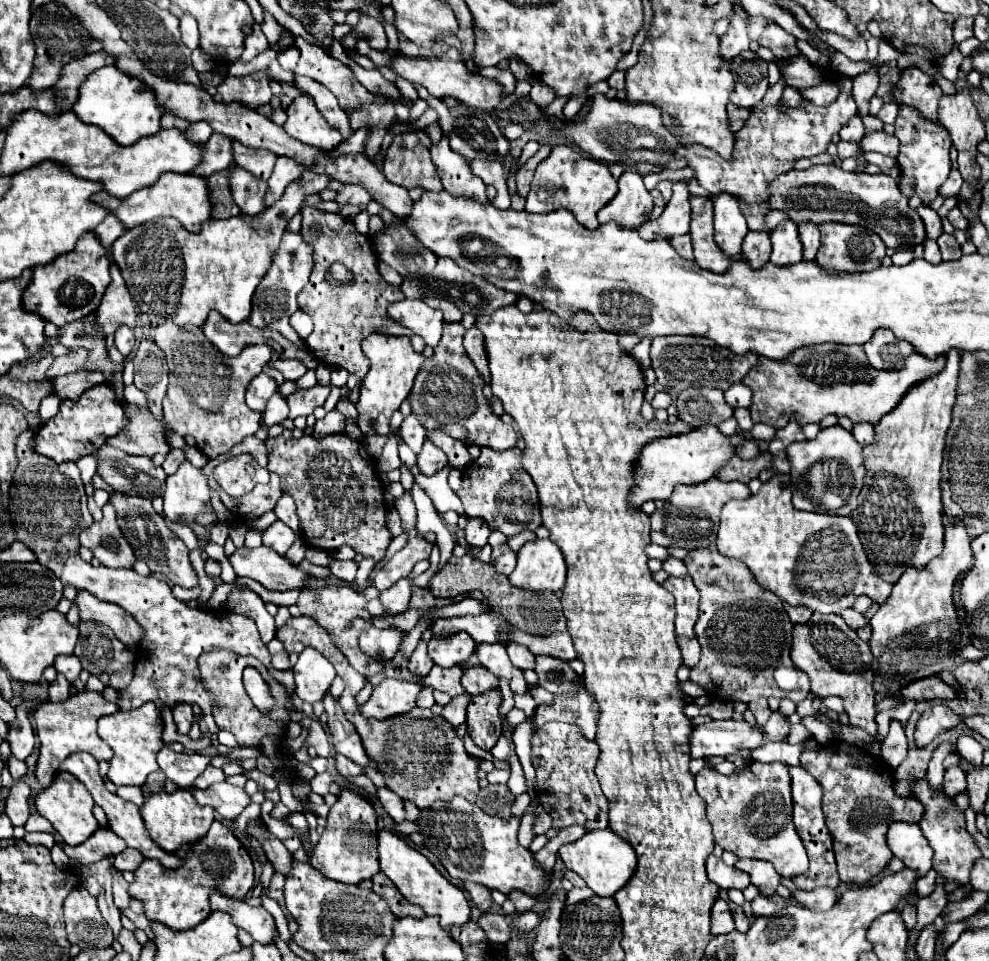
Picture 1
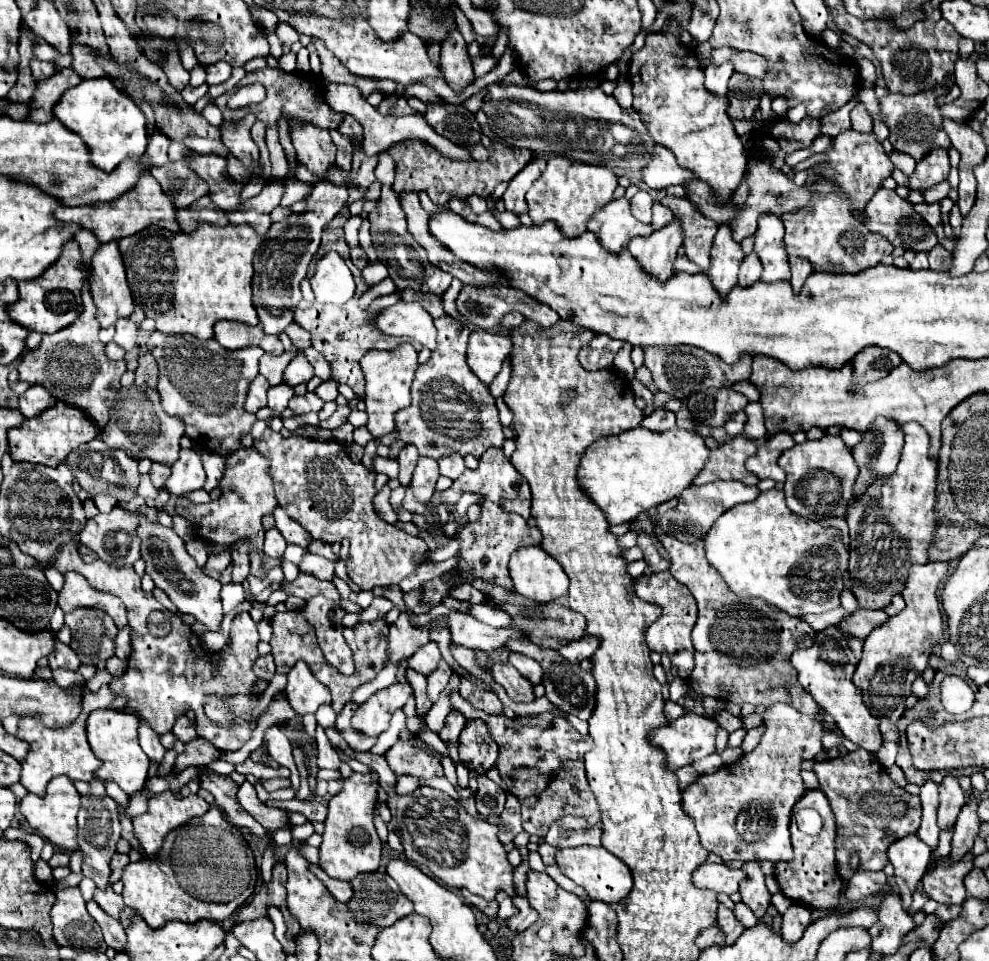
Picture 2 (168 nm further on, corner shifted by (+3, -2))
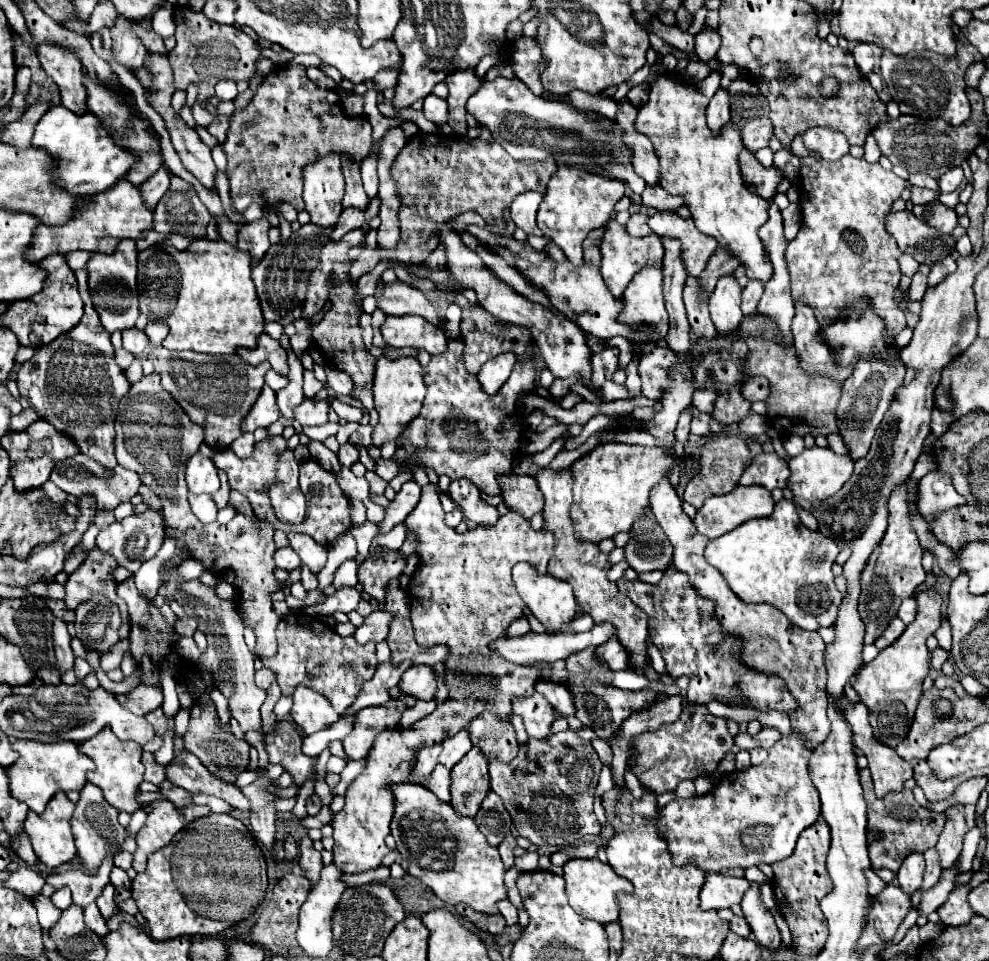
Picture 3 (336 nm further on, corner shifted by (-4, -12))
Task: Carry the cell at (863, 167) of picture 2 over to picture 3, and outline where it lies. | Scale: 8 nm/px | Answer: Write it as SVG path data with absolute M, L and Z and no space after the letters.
M851 154L843 156L837 162L815 160L811 156L807 160L801 160L799 182L801 228L797 238L791 240L785 250L793 300L805 302L809 308L813 308L817 322L823 326L839 320L847 304L855 304L859 296L867 296L867 300L875 304L879 316L883 316L887 328L891 328L891 336L897 336L905 328L905 312L895 304L895 286L901 280L897 258L901 252L895 244L895 238L885 228L885 216L903 188L909 186L909 182L901 180L893 172L883 170L881 164L869 164L865 158L857 160Z

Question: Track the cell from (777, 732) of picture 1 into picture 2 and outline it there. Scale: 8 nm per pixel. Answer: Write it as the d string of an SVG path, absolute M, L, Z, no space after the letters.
M760 724L758 728L752 728L752 730L748 730L748 734L746 734L744 742L742 742L742 746L744 746L744 752L752 752L752 750L758 746L758 742L760 742L762 734L764 734L764 724Z

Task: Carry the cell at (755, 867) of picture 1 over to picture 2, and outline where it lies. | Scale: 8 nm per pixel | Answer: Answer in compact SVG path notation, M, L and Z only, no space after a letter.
M748 862L742 866L742 870L746 872L746 878L740 882L742 902L748 904L758 918L762 918L766 914L768 904L770 904L770 892L764 884L766 874L762 872L758 862Z

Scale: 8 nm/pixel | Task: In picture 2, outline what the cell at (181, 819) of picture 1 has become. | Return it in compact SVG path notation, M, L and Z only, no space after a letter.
M166 790L162 794L152 796L148 800L148 810L144 814L132 818L132 824L134 824L134 832L136 832L136 838L140 840L142 848L146 850L148 856L152 856L152 854L156 854L160 850L160 846L162 846L168 832L172 832L178 826L184 826L184 822L190 822L196 816L204 816L208 810L210 810L210 804L204 802L198 796L184 798L184 796L180 796L180 794L172 792L172 790Z

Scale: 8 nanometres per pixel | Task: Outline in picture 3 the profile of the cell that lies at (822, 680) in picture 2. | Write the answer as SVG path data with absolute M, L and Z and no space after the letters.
M841 698L839 704L841 704L841 708L843 708L843 716L847 718L847 722L849 722L851 728L853 728L853 740L855 740L855 746L861 748L861 750L865 752L867 760L869 760L869 770L871 770L871 776L873 776L875 794L877 794L879 798L883 798L883 796L887 796L889 792L901 792L903 786L905 786L905 782L913 776L911 764L907 764L901 756L897 756L897 752L895 752L893 748L883 746L883 744L879 744L879 742L875 740L873 730L871 730L871 724L869 724L869 718L867 718L869 712L867 712L867 708L865 708L861 702L853 706L847 698Z

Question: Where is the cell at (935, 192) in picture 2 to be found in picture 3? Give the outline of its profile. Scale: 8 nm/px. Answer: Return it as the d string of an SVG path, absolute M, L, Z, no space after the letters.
M911 186L911 202L913 202L913 204L933 202L935 198L937 198L937 192L925 190L925 188L917 188L917 186Z

